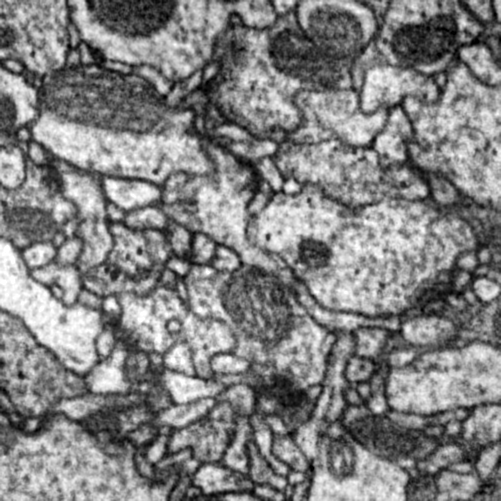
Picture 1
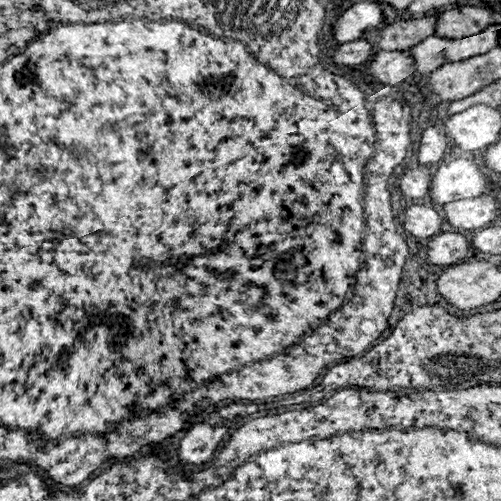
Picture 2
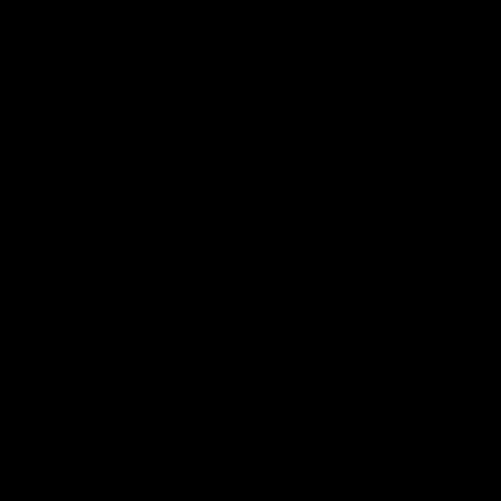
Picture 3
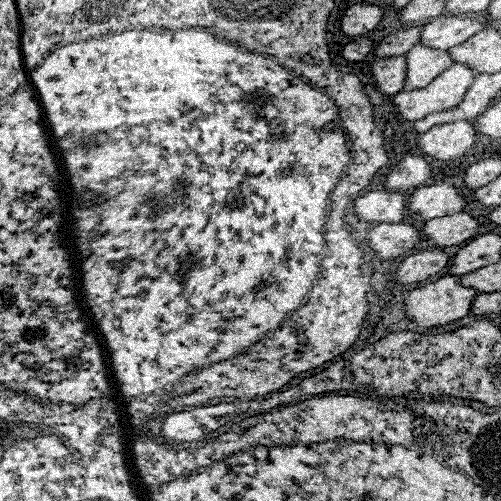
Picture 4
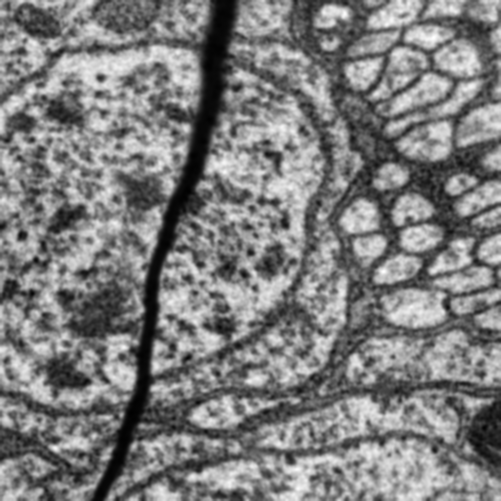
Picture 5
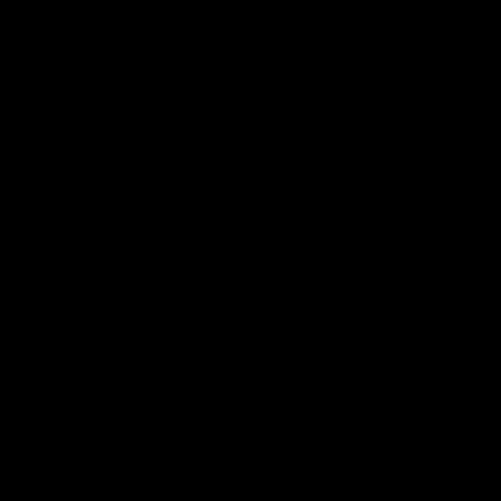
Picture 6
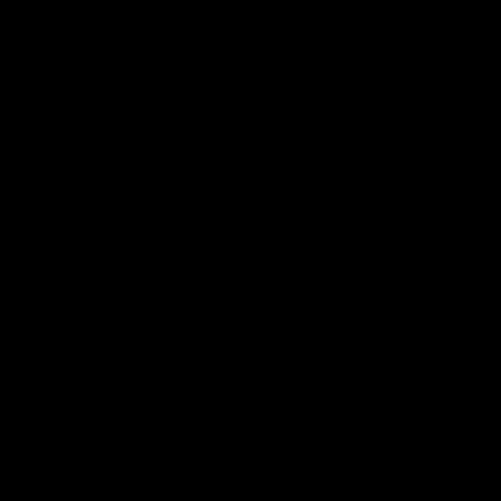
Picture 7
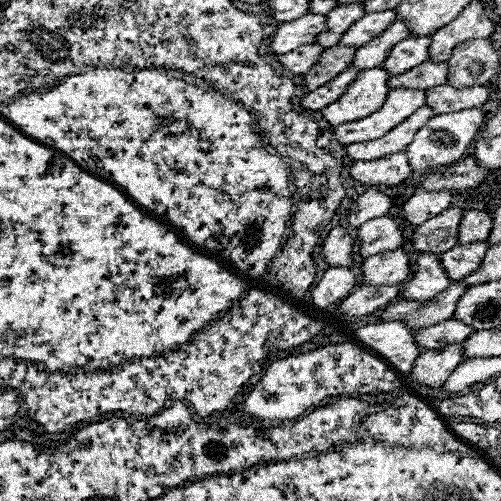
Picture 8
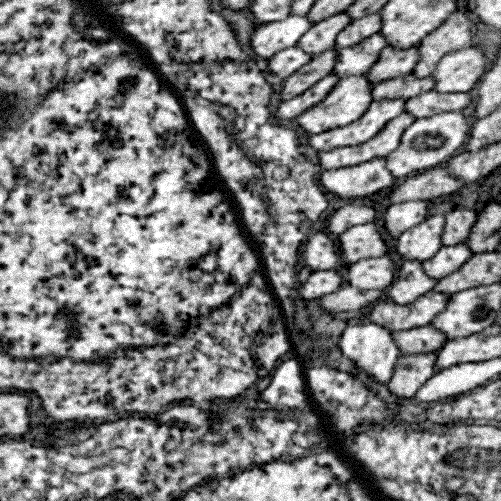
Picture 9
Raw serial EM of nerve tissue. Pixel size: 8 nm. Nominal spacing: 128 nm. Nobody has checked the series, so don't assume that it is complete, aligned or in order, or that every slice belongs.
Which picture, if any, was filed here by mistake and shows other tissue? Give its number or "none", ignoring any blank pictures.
1

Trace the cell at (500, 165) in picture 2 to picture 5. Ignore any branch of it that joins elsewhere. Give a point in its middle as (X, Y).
(457, 184)

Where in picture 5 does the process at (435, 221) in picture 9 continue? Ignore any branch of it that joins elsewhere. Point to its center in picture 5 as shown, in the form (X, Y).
(491, 193)

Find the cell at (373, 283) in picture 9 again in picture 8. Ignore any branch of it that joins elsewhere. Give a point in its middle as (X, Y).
(389, 267)

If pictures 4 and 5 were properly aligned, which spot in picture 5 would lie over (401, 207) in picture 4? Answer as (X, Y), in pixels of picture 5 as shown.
(389, 205)

